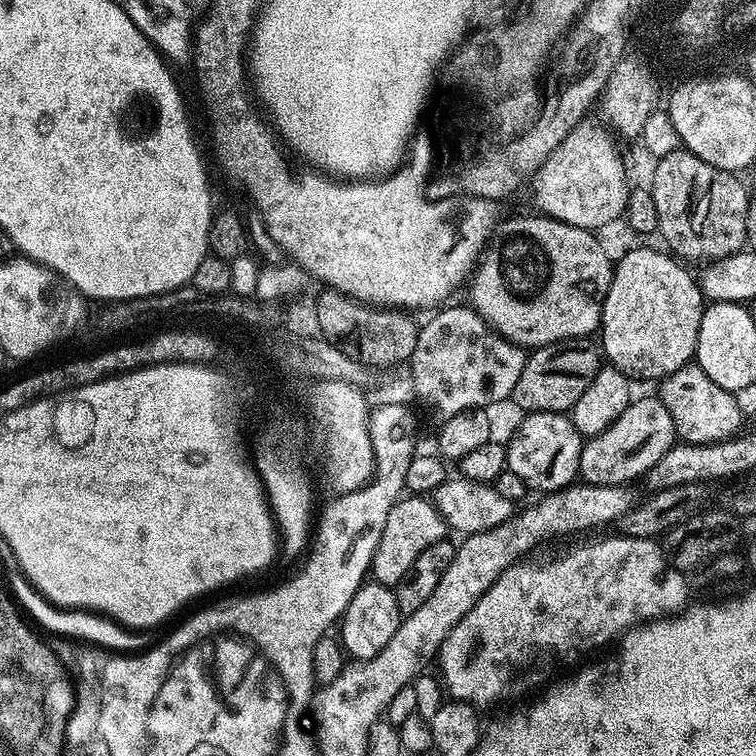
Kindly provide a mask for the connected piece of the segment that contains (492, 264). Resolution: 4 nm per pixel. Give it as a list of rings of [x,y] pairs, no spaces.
[[[543,214],[535,215],[501,219],[470,272],[471,307],[502,338],[519,344],[525,350],[559,344],[561,340],[591,337],[600,326],[600,315],[614,267],[613,260],[606,258],[606,250],[602,250],[595,231],[551,220]]]

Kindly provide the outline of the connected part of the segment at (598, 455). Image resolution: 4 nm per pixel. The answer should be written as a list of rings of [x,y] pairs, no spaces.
[[[652,395],[644,396],[641,400],[640,397],[633,399],[632,403],[626,406],[626,410],[622,410],[622,414],[618,414],[616,421],[606,430],[602,430],[602,434],[587,437],[583,441],[584,449],[580,455],[580,476],[590,484],[631,485],[632,480],[638,479],[639,476],[647,477],[658,460],[672,449],[677,440],[674,418],[670,416],[670,410],[666,410],[666,406],[659,398]]]

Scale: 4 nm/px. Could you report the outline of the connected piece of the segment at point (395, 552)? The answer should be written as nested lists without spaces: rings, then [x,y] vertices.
[[[408,494],[395,504],[386,518],[386,527],[382,530],[382,538],[378,542],[378,550],[374,550],[374,558],[370,576],[377,584],[395,586],[402,582],[406,570],[414,566],[414,558],[426,550],[426,546],[434,546],[434,542],[445,539],[450,527],[441,516],[439,509],[431,499],[420,494]]]

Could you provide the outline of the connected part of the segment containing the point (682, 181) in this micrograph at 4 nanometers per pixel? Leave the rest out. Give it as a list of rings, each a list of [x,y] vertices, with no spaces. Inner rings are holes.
[[[683,146],[655,161],[650,191],[657,206],[658,236],[668,245],[667,251],[681,261],[701,260],[701,265],[725,260],[745,251],[746,214],[750,197],[739,175],[702,162]]]

